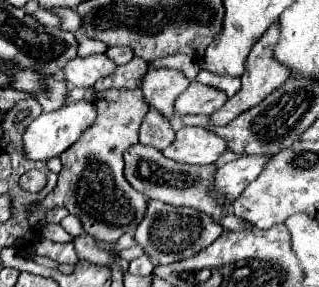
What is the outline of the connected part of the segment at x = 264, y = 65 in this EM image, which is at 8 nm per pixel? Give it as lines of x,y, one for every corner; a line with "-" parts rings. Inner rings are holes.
275,20
275,24
271,24
271,28
261,36
261,40
251,48
251,52
249,52
249,56
245,60
245,72
241,76
241,82
243,82
241,90
233,98
227,100
227,104
225,104
223,110
211,114
211,124
217,124
219,126
219,124
231,122
237,114
245,112
247,108
257,106
263,98
267,98
275,88
279,88
291,76
291,72
287,70
287,66
281,64
279,60
275,60
275,56
273,56
275,42
279,42
279,20

